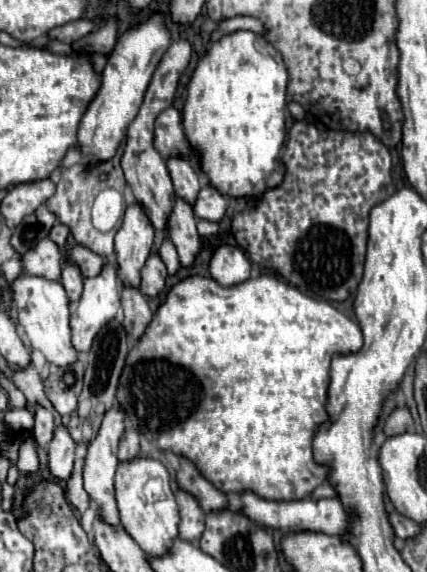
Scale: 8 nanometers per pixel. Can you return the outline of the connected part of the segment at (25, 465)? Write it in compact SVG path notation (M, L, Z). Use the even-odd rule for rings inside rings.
M29 435L21 447L19 447L19 457L17 457L17 469L25 475L37 473L39 471L39 457L37 457L37 445L35 439Z

